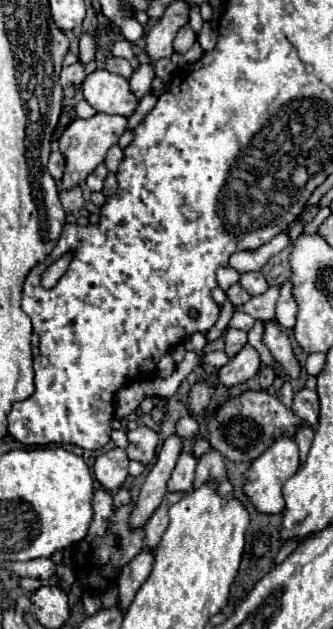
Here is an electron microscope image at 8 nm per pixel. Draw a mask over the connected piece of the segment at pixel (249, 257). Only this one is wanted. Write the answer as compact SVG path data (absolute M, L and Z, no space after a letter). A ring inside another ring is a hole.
M287 233L277 235L275 239L271 239L271 243L265 243L263 247L255 249L255 251L241 251L241 253L233 253L229 259L229 265L233 269L237 269L239 273L251 273L251 271L261 271L271 257L275 257L279 251L283 251L289 245Z

